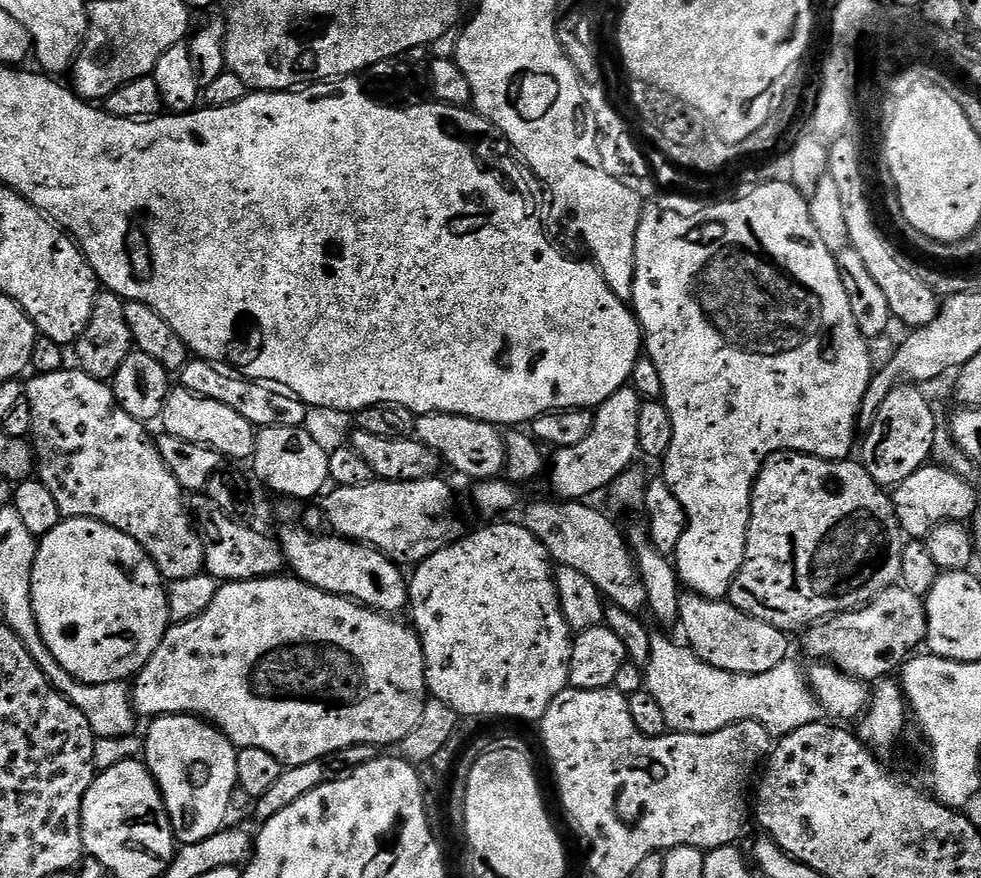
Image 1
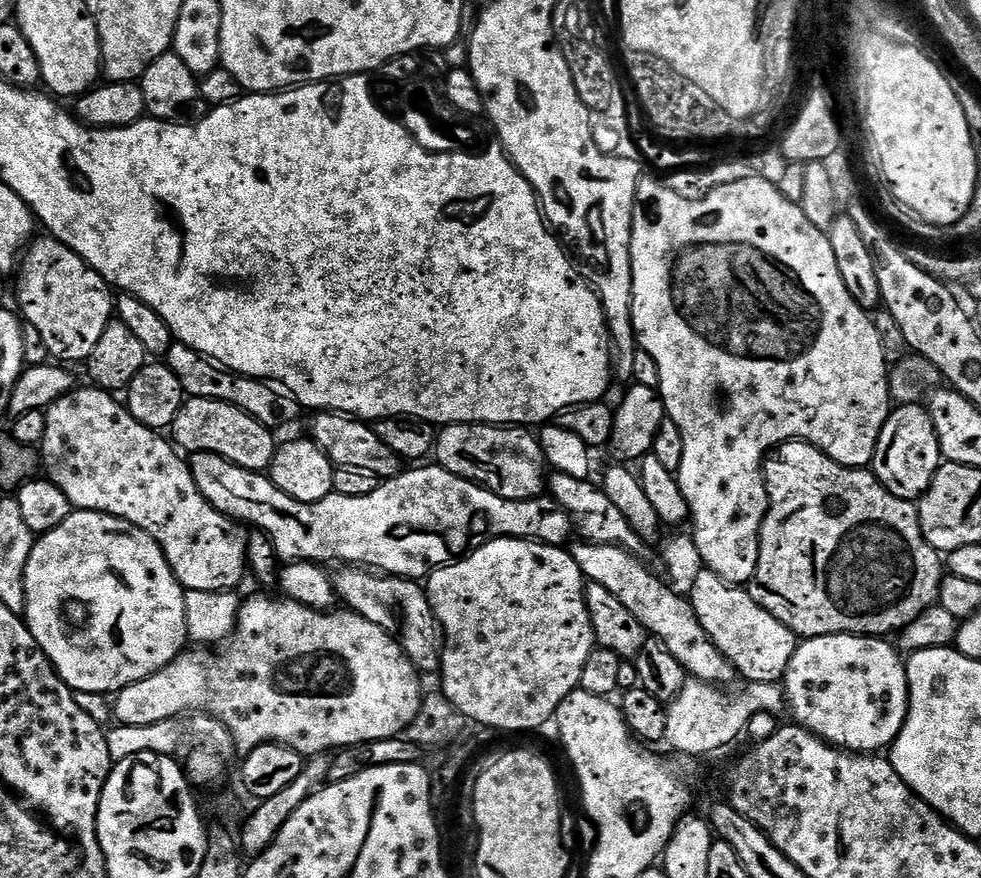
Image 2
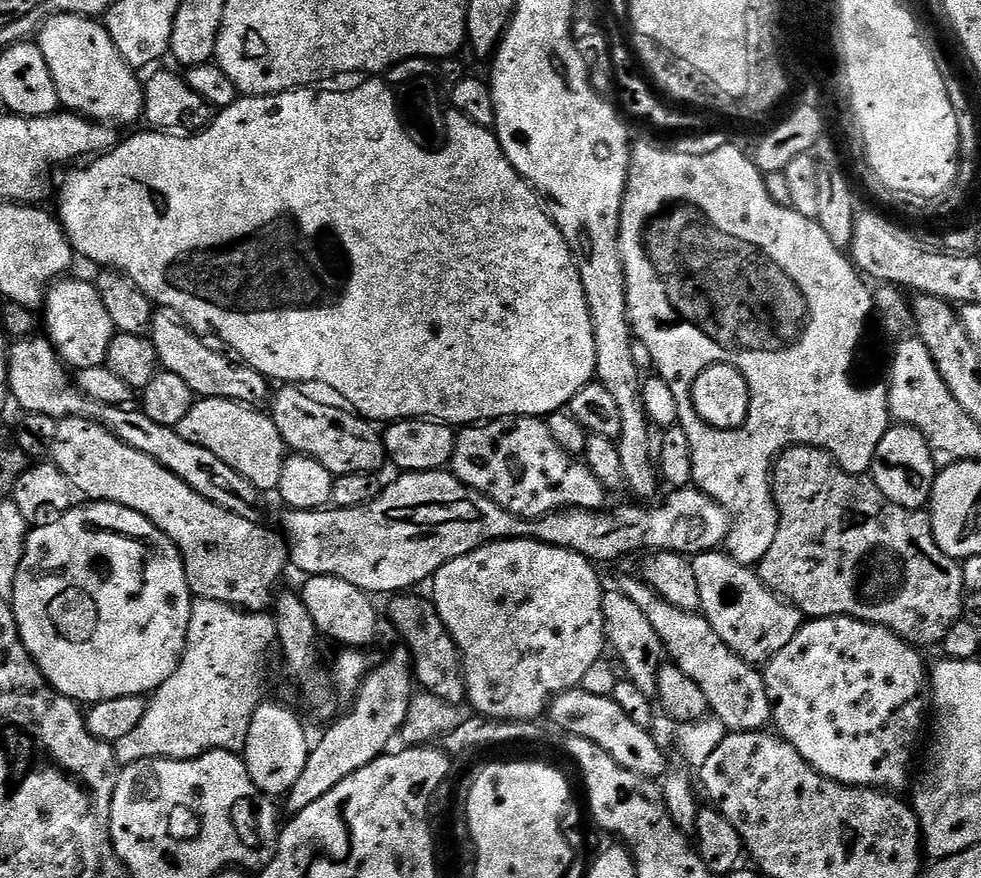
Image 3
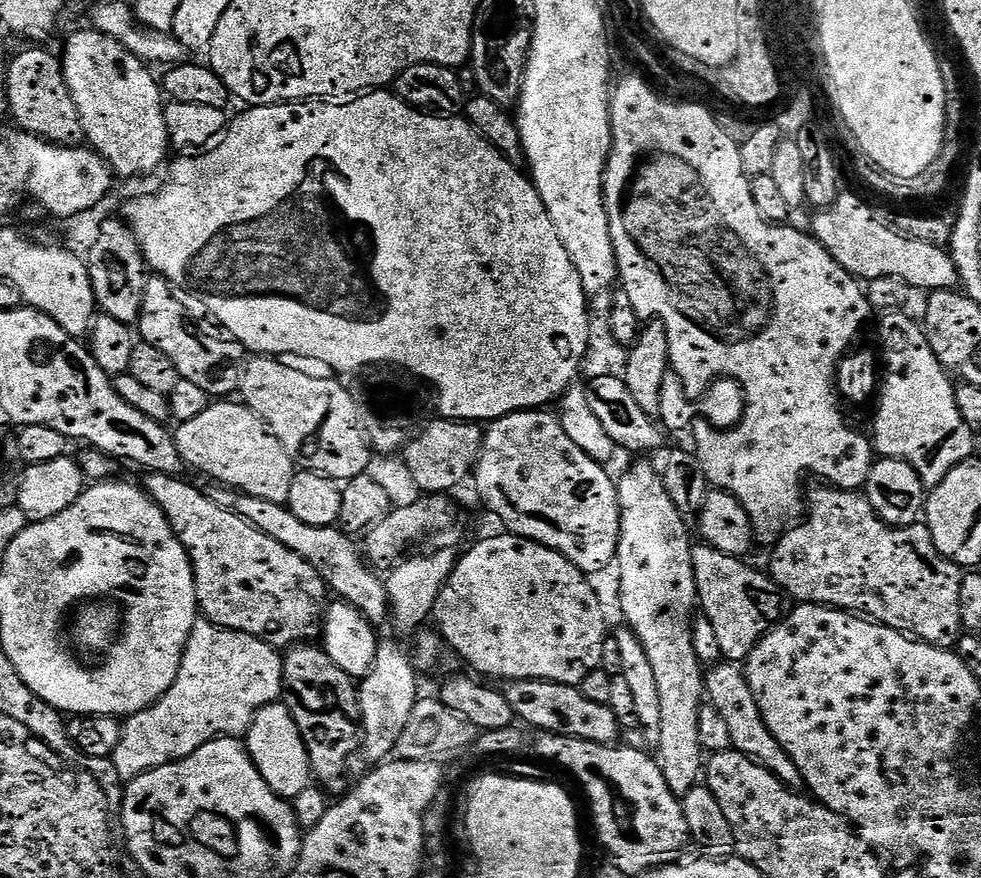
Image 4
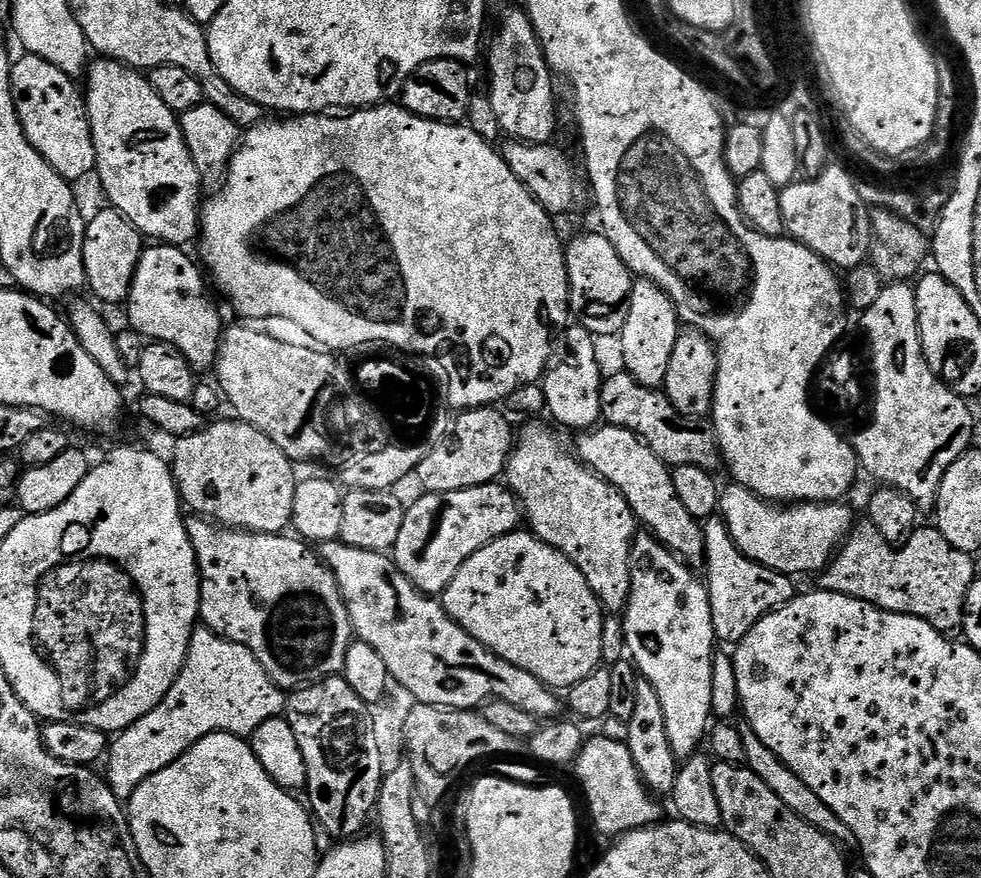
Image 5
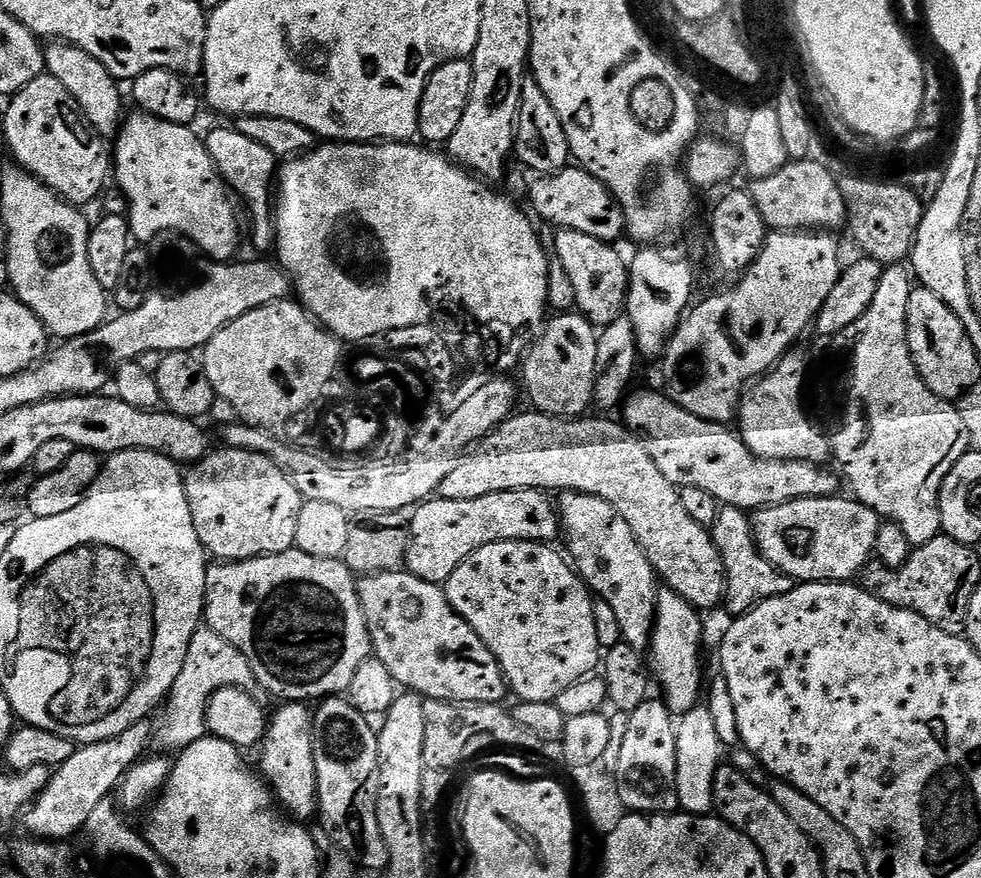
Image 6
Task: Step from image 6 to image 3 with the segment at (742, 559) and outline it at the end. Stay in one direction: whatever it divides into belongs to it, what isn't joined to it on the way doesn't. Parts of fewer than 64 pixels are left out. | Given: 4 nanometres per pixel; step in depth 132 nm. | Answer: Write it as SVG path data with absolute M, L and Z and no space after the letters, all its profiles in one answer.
M727 551L703 552L691 557L691 562L698 577L699 611L708 619L710 626L714 626L714 634L718 634L718 638L722 638L722 642L726 642L726 646L730 646L730 650L734 650L734 654L738 654L746 663L767 665L772 656L778 654L778 650L782 650L782 646L786 646L794 634L798 634L800 625L805 623L803 612L769 590L749 565L739 564Z

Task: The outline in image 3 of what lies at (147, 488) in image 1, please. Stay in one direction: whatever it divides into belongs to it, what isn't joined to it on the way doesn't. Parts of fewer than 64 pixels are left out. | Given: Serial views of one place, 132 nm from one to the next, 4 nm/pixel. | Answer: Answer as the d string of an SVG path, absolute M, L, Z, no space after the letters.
M67 416L65 420L59 421L50 460L58 466L58 470L62 470L62 474L66 474L66 478L79 495L81 492L82 495L88 496L84 498L92 502L126 506L154 522L158 530L170 537L184 560L186 578L193 597L226 602L235 608L250 612L263 612L273 607L276 583L283 578L284 567L287 569L290 564L288 545L279 531L267 532L256 520L247 520L245 516L222 510L222 506L202 498L202 494L186 486L186 482L166 470L166 466L162 466L142 450L128 446L99 420L87 416Z

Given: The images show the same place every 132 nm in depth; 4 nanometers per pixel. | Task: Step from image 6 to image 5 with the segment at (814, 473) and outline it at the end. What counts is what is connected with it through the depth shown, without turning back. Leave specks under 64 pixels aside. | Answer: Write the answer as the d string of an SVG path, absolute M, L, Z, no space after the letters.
M617 370L600 385L602 398L601 417L616 428L625 428L640 437L648 449L669 466L693 464L709 470L719 469L722 464L720 444L716 432L707 419L683 416L668 401L663 391L642 386L629 372Z

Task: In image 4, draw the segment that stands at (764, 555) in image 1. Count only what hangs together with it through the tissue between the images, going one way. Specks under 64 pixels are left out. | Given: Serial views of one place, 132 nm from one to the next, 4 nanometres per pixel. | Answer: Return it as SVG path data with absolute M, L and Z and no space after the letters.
M820 486L824 488L807 489L806 515L799 521L800 525L789 527L784 535L775 541L776 549L772 552L772 569L770 575L782 591L789 597L792 596L800 604L822 604L830 608L839 608L853 614L863 614L877 624L884 624L926 644L937 644L939 648L952 648L962 635L960 623L960 595L962 594L962 569L953 560L947 560L934 546L934 538L930 534L927 523L917 522L909 524L906 528L894 528L885 522L881 516L870 506L867 495L856 490L838 488L835 486Z

